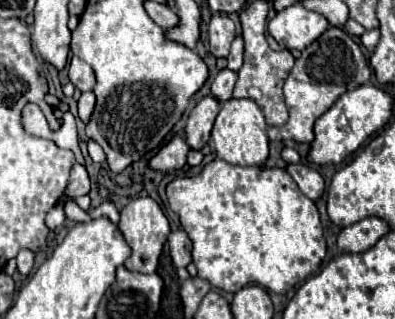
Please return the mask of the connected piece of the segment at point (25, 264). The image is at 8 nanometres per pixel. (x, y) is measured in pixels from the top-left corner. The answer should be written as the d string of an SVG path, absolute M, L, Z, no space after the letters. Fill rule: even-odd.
M29 249L19 251L19 255L17 255L17 269L19 269L19 273L27 275L33 269L33 263L35 263L33 251L29 251Z

